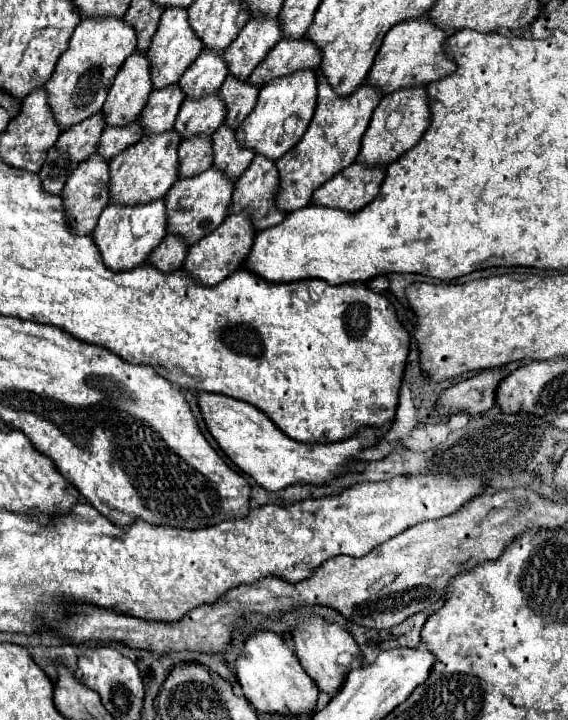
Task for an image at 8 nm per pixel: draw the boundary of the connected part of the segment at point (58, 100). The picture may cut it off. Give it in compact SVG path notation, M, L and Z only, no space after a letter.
M86 17L74 29L68 49L60 55L52 79L46 83L52 113L62 129L80 123L98 113L106 101L110 85L126 61L136 49L136 31L124 17Z

